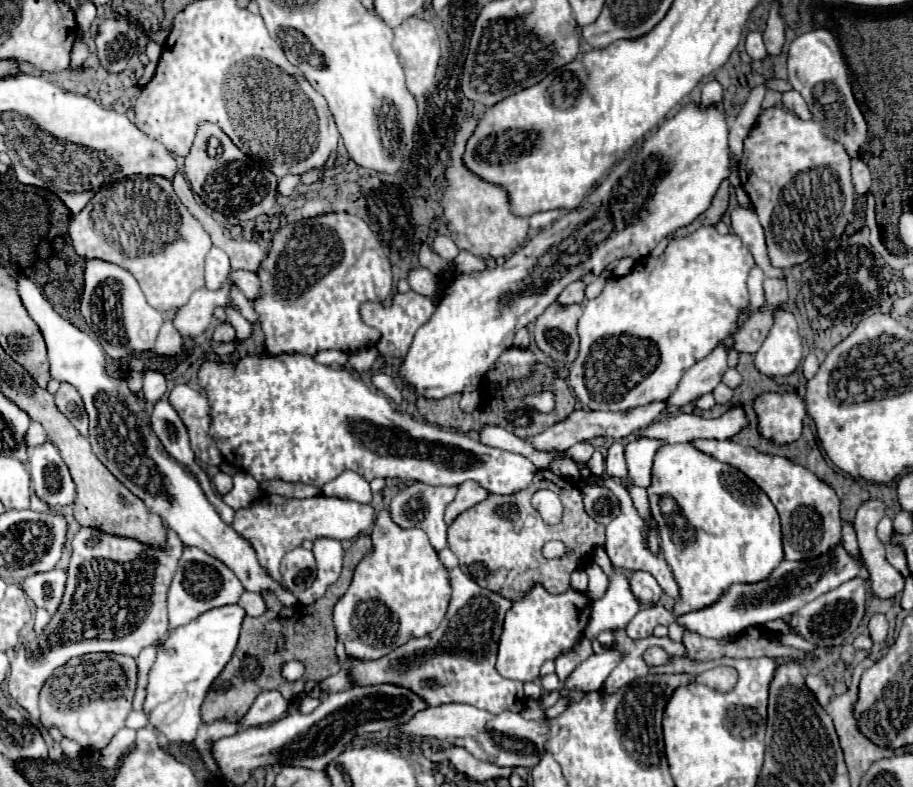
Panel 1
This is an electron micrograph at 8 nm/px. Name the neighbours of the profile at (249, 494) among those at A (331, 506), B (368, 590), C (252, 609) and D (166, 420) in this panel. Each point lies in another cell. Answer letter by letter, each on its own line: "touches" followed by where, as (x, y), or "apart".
A: touches (250, 505)
B: apart
C: apart
D: touches (227, 504)

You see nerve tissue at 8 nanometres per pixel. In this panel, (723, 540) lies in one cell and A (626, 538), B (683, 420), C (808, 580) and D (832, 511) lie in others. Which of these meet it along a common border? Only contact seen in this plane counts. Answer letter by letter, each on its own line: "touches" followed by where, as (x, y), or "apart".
A: touches (672, 574)
B: touches (679, 442)
C: touches (728, 589)
D: touches (755, 483)

